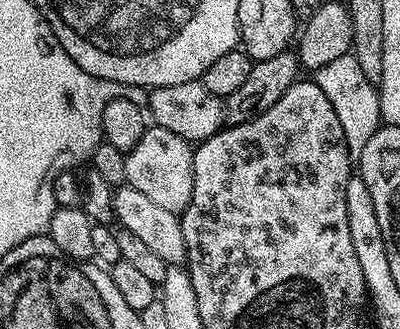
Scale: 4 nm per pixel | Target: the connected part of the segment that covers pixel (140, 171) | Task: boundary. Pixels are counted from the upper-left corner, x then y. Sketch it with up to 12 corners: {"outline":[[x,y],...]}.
{"outline":[[146,128],[125,180],[166,211],[191,203],[193,149]]}

